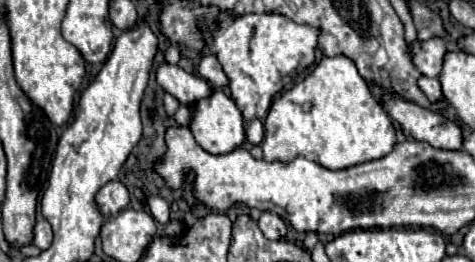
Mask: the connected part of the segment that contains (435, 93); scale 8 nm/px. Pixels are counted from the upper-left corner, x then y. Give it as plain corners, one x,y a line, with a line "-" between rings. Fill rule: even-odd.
421,77
419,81
417,81
417,85
419,85
419,89
427,95
427,99
429,101
439,101
443,95
441,95
441,83
439,83
439,79
437,77

